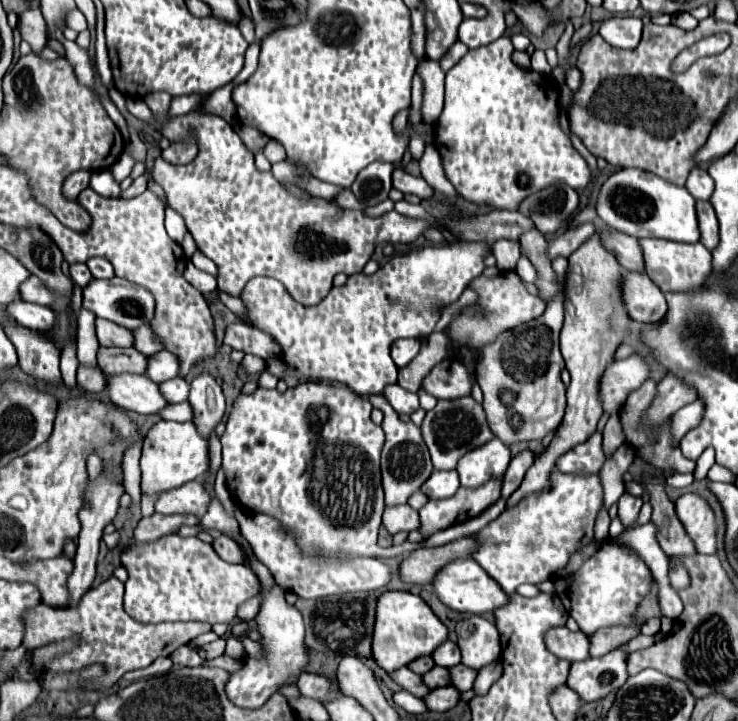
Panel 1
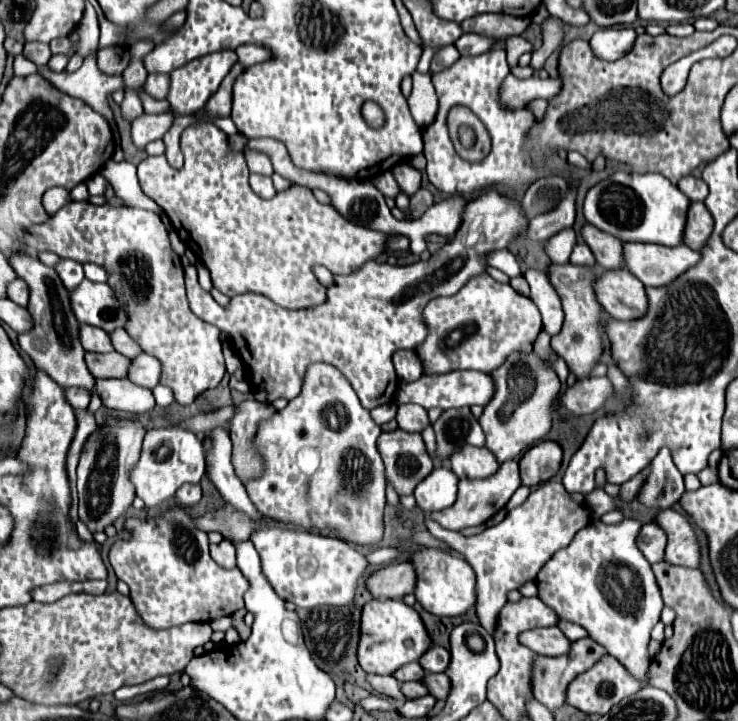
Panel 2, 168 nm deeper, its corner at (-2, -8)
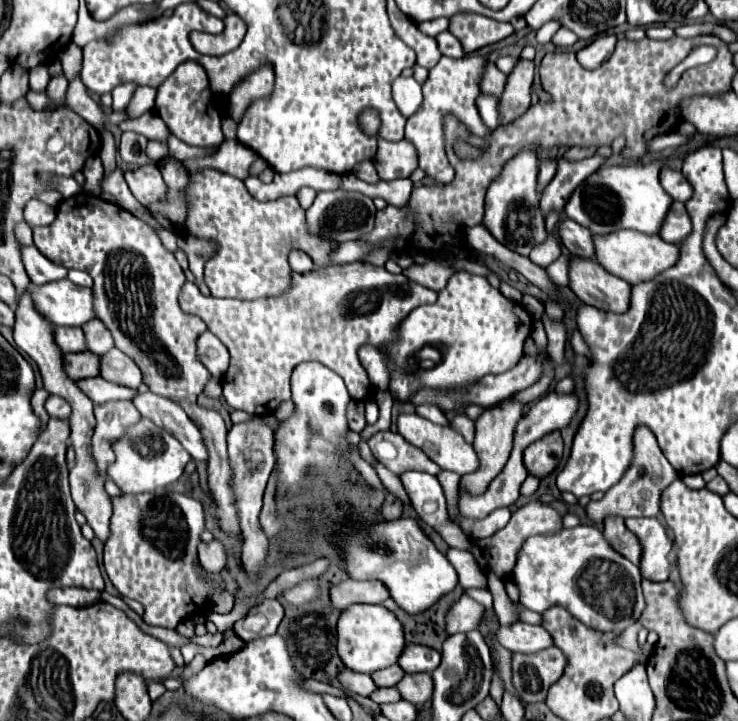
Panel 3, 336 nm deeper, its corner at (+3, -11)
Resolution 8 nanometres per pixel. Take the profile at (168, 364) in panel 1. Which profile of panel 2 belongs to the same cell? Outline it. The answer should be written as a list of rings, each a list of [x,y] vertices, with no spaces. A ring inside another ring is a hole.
[[[139,354],[129,368],[129,380],[149,390],[153,390],[159,384],[159,376],[161,376],[161,362],[149,354]]]

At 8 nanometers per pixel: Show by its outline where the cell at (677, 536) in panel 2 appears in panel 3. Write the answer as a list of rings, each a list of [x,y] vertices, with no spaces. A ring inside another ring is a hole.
[[[640,517],[626,519],[624,525],[640,539],[642,557],[640,557],[640,573],[648,581],[666,581],[670,573],[668,553],[672,549],[672,541],[666,535],[666,527],[656,517]]]

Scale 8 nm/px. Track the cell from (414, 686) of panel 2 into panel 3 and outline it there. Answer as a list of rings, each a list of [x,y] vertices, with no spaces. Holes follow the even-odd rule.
[[[390,687],[390,689],[376,689],[372,695],[370,695],[370,699],[374,701],[374,703],[378,703],[378,705],[382,705],[382,703],[392,703],[392,701],[400,701],[402,697],[400,697],[400,693],[394,689],[394,687]]]

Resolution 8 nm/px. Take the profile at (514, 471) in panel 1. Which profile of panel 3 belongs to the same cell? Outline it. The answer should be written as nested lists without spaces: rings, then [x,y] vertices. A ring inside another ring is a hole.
[[[552,431],[550,435],[544,435],[542,439],[534,441],[530,447],[524,451],[524,463],[530,475],[536,477],[546,477],[548,473],[554,471],[562,457],[562,437],[560,431]]]

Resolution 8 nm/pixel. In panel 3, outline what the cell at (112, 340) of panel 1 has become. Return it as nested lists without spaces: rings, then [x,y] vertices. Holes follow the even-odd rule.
[[[54,327],[54,339],[62,353],[78,353],[86,349],[84,333],[80,327]]]

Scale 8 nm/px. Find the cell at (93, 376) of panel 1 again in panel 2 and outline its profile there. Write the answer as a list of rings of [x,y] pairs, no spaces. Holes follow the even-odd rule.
[[[73,386],[73,388],[65,390],[65,398],[69,400],[69,404],[73,408],[87,408],[89,406],[89,400],[91,400],[91,394],[85,388],[75,388]]]

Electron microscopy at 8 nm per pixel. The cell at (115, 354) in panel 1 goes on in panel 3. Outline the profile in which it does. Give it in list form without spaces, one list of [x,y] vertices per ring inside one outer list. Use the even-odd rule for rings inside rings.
[[[90,351],[80,353],[64,353],[64,371],[70,379],[86,379],[96,377],[100,373],[100,359]]]

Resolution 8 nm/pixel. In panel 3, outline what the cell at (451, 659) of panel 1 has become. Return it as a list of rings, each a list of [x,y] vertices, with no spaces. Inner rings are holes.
[[[408,643],[398,659],[398,665],[406,671],[406,673],[432,673],[438,665],[440,665],[440,653],[426,647],[426,645],[416,645],[416,643]]]

